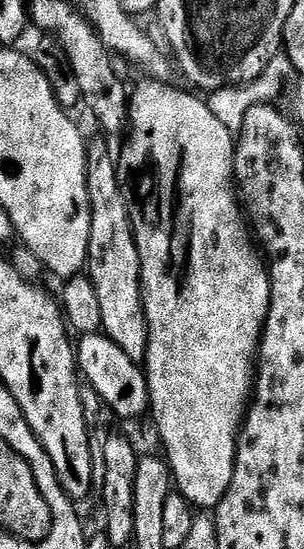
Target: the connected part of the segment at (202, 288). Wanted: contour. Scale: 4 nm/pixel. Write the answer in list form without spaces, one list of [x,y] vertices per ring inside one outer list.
[[[143,79],[129,97],[127,119],[129,132],[123,150],[117,153],[117,176],[123,184],[123,193],[131,207],[131,229],[135,233],[137,251],[141,255],[141,283],[143,284],[143,306],[149,327],[149,347],[145,372],[151,396],[149,417],[160,428],[162,452],[171,466],[174,488],[192,507],[199,511],[214,511],[221,503],[235,470],[235,447],[240,428],[245,420],[249,402],[253,397],[253,378],[257,373],[257,354],[263,336],[263,326],[267,323],[267,312],[271,302],[271,274],[256,242],[252,230],[245,220],[240,198],[235,184],[235,142],[232,130],[225,127],[210,110],[208,102],[194,92],[174,89],[167,81]]]

